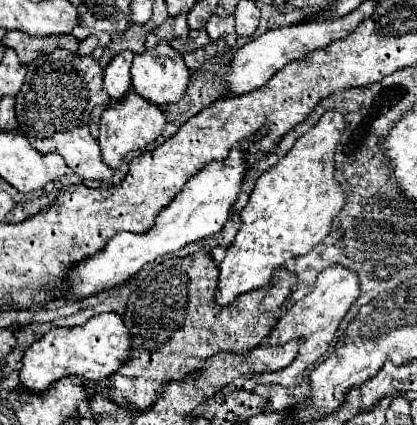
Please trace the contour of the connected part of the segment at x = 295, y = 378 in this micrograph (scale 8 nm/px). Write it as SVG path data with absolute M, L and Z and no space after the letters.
M330 266L326 270L320 272L314 290L304 296L302 300L298 300L274 326L272 334L268 336L266 344L274 346L274 344L286 344L290 340L304 340L304 344L298 348L298 354L294 358L294 362L274 374L266 374L266 378L250 378L244 382L244 390L252 390L256 384L280 384L280 386L298 386L304 378L304 370L310 368L320 356L324 356L330 348L330 342L338 330L338 324L342 322L344 314L348 312L348 308L352 306L352 302L358 298L360 288L358 288L358 278L354 272L350 272L344 266Z

